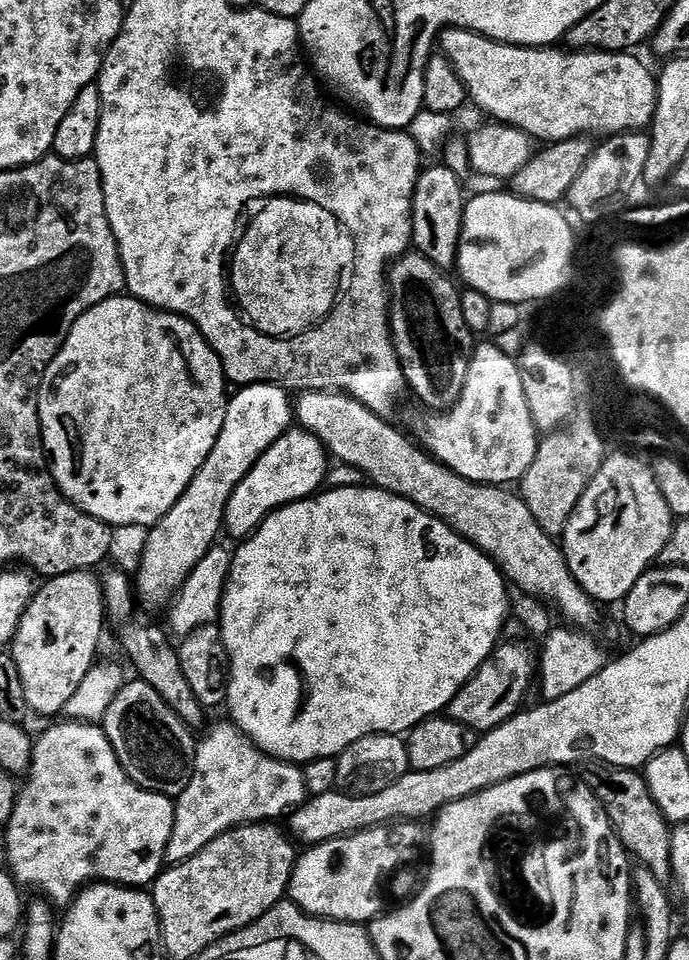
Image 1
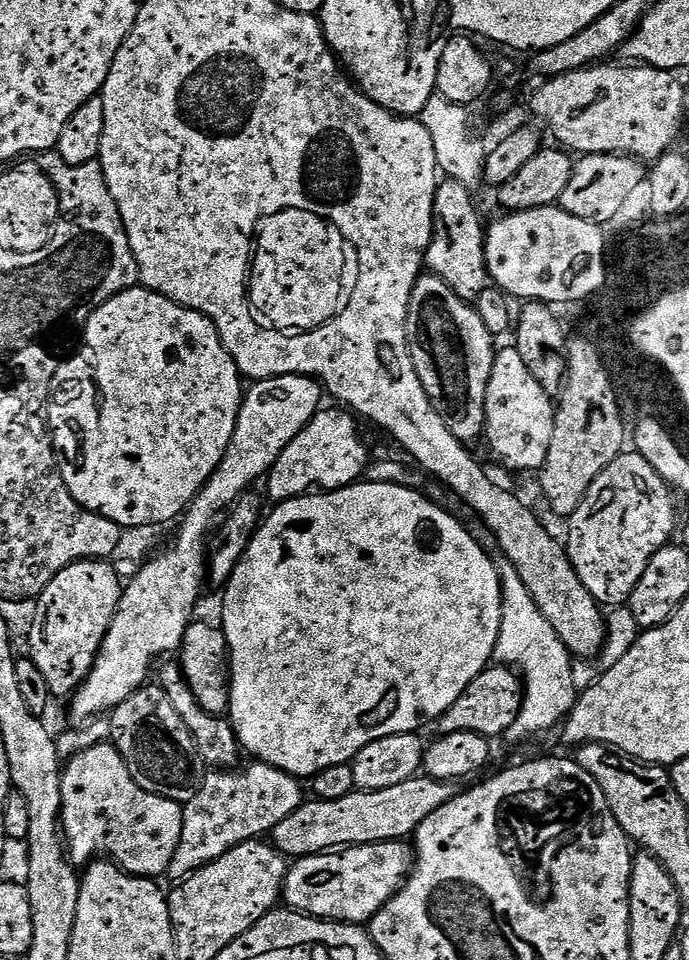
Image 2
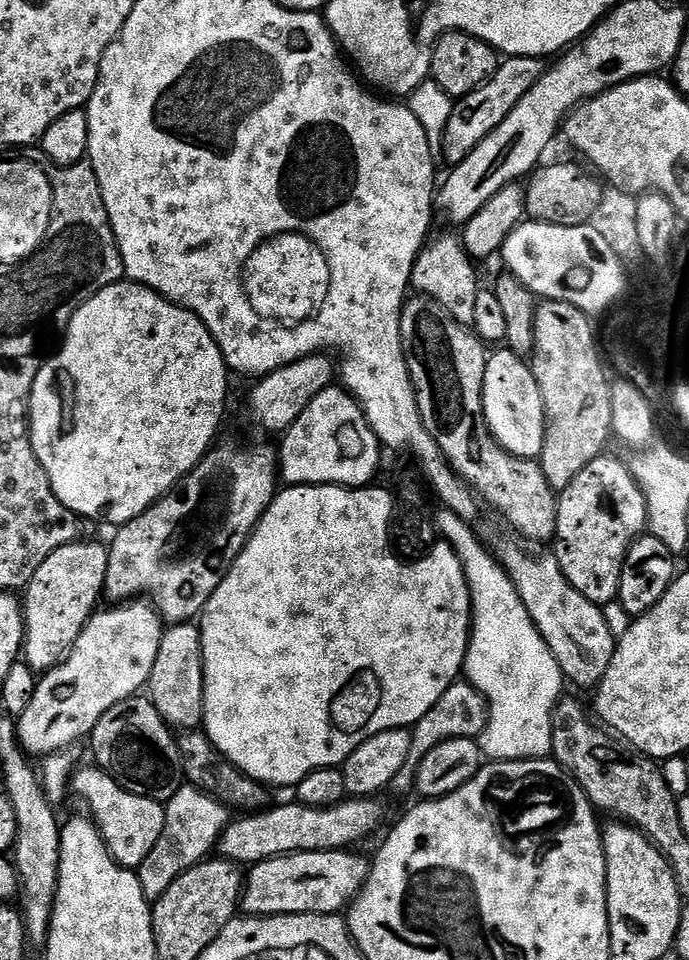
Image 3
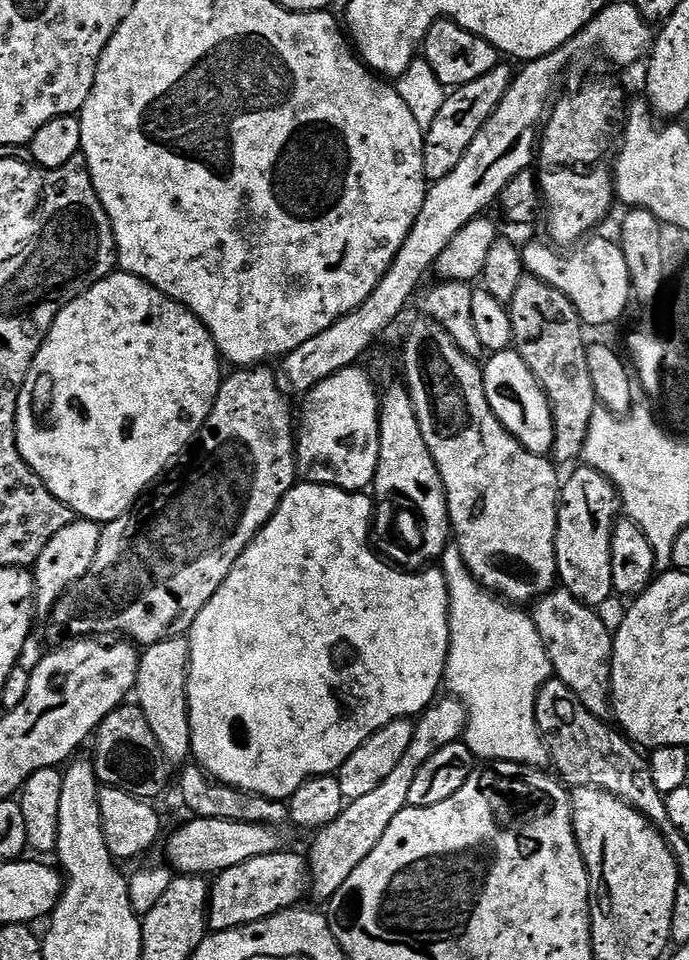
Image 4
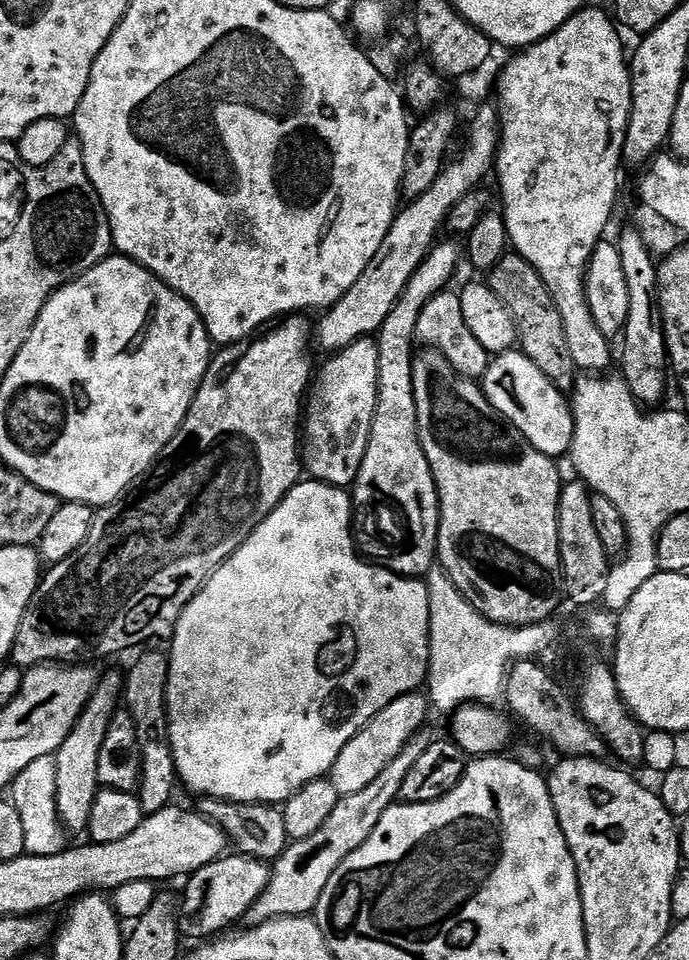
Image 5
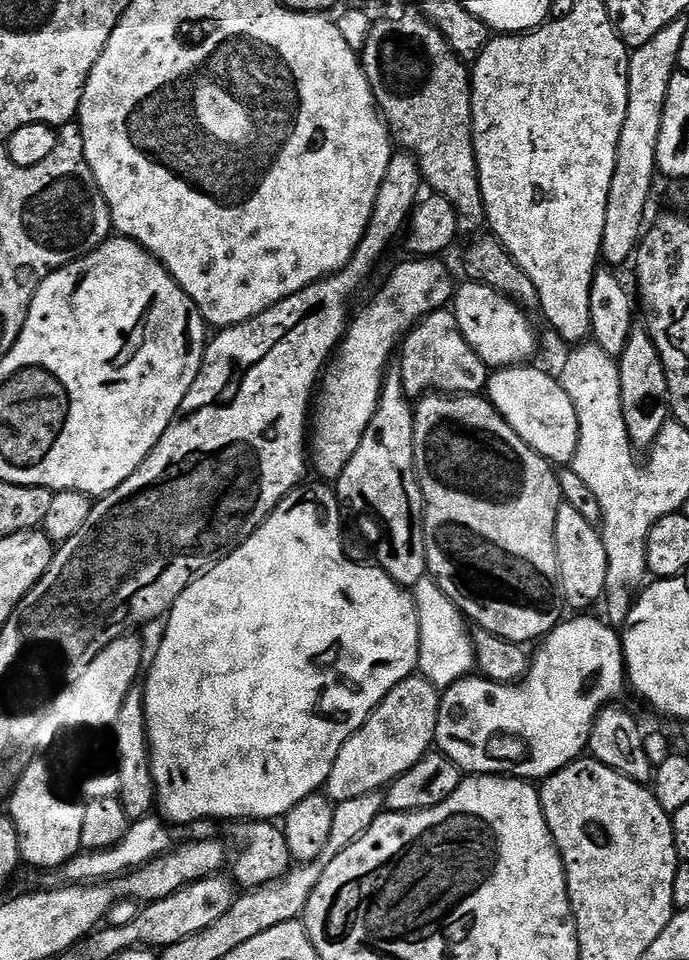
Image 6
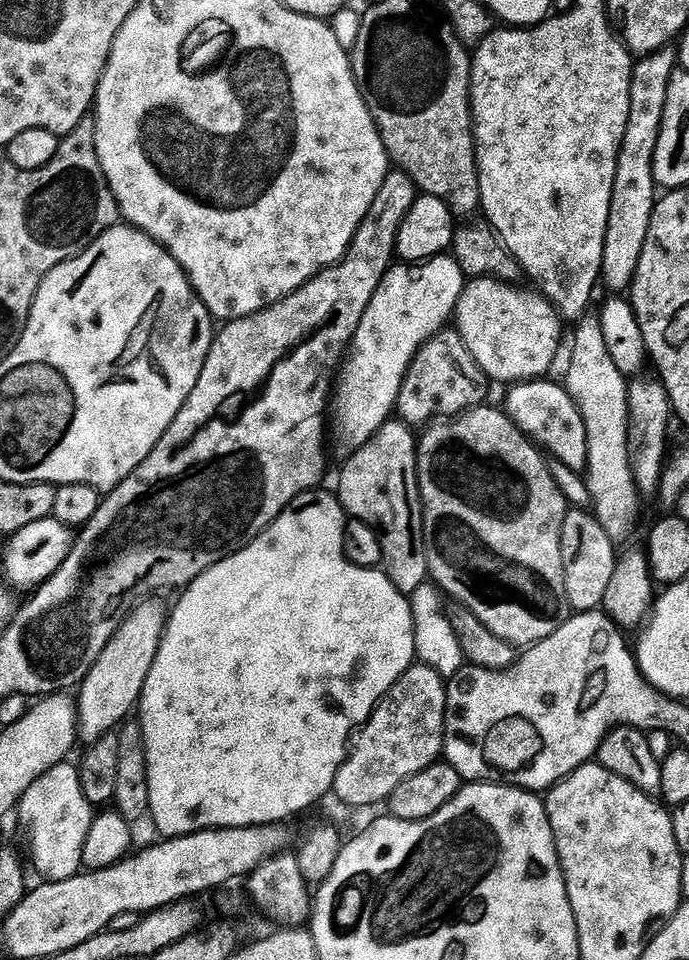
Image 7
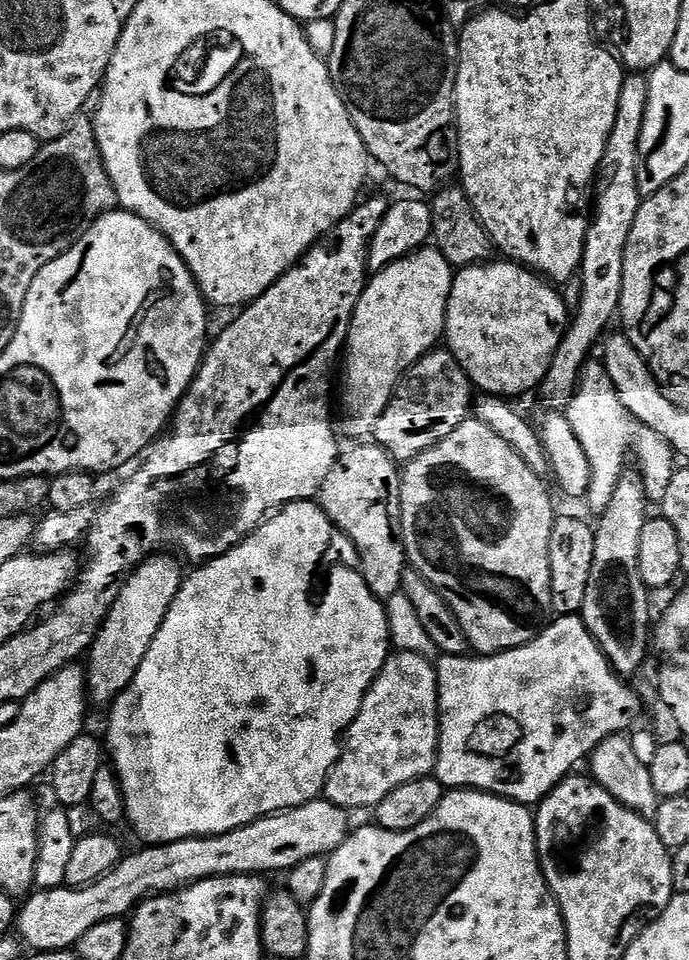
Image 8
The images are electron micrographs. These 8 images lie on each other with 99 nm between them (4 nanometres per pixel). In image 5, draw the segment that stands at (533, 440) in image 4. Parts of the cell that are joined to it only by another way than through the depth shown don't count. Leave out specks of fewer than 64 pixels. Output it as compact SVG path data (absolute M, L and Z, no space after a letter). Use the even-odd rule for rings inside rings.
M523 352L499 353L486 370L482 387L494 410L498 410L498 414L514 425L539 452L553 458L567 457L571 453L576 418L569 397L559 392L554 382L550 382Z

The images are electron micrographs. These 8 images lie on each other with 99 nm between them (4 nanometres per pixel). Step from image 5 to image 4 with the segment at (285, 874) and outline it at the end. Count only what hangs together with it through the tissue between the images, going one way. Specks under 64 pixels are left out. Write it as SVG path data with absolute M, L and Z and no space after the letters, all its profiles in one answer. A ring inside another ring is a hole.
M451 694L441 695L432 701L427 710L420 713L412 729L410 747L400 756L398 766L394 766L390 778L386 778L382 786L370 790L370 794L347 801L342 814L338 814L334 822L315 833L316 841L312 844L312 853L307 853L306 856L311 895L316 895L324 902L331 901L332 895L344 885L350 874L354 874L354 870L368 857L370 850L374 850L374 846L382 842L386 826L394 822L401 810L409 807L410 785L418 775L418 770L422 770L422 762L442 750L442 746L457 743L463 737L467 725L468 708L458 697Z

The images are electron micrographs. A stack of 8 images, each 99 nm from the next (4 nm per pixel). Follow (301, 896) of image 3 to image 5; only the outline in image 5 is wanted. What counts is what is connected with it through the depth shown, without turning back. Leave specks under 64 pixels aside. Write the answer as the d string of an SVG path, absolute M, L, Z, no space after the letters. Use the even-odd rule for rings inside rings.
M243 854L225 855L198 872L187 877L182 900L182 916L188 919L186 932L192 936L216 938L227 933L231 924L243 921L249 910L258 902L260 895L272 881L273 869L263 860L254 860ZM225 931L225 932L224 932ZM220 932L220 933L219 933Z

